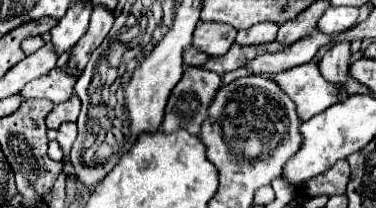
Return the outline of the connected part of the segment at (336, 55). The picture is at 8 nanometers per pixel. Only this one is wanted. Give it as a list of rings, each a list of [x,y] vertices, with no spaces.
[[[337,42],[325,52],[325,56],[319,62],[319,70],[321,70],[323,78],[341,86],[341,100],[347,98],[345,80],[347,80],[351,56],[353,54],[351,54],[351,48],[349,48],[349,42]]]

